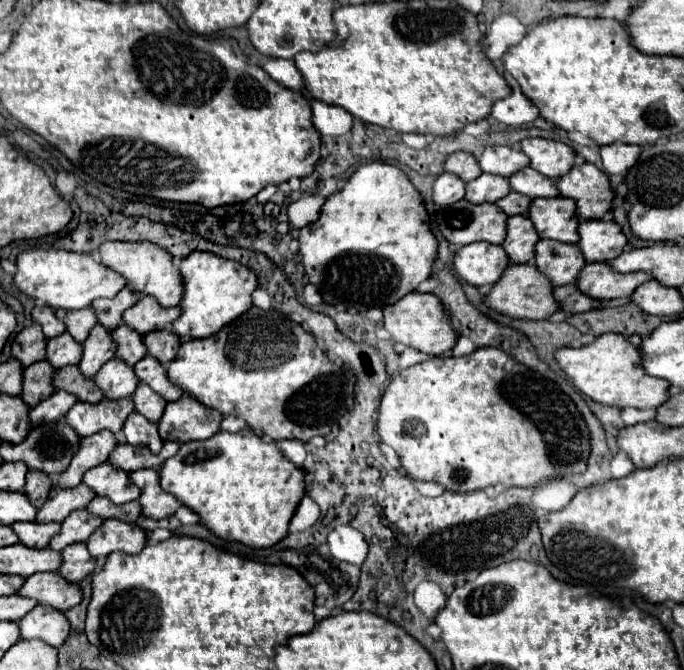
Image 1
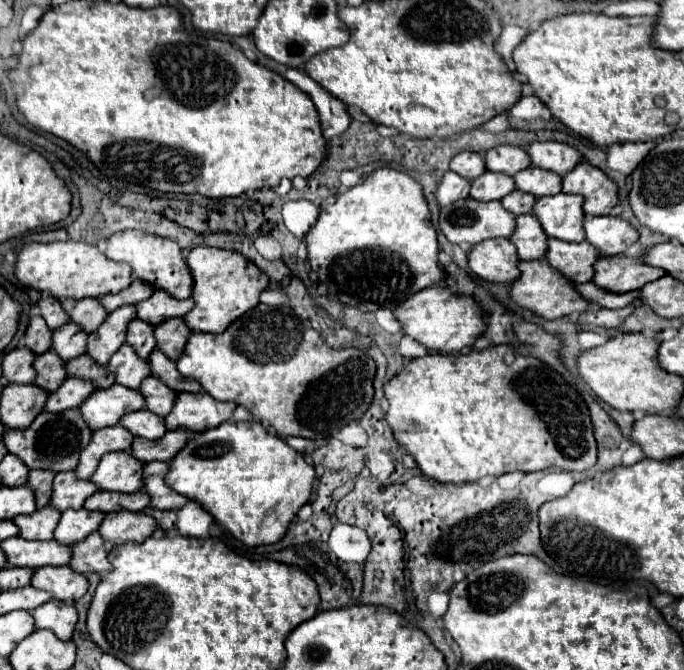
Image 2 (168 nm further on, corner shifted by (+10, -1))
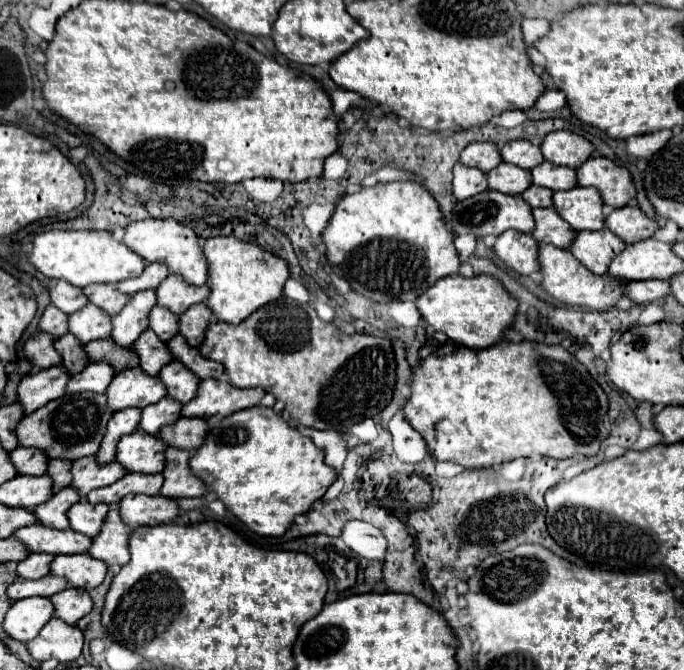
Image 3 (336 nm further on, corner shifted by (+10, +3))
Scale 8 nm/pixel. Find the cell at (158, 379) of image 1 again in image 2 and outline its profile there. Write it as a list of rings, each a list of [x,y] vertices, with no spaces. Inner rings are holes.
[[[156,349],[156,351],[148,357],[148,363],[150,363],[150,367],[152,367],[152,375],[158,377],[158,379],[162,379],[162,381],[164,381],[168,387],[172,387],[174,391],[178,391],[178,393],[184,393],[184,391],[190,391],[190,393],[202,391],[198,381],[180,377],[180,371],[176,369],[176,363],[174,363],[172,359],[168,359],[168,355],[160,353],[160,349]]]

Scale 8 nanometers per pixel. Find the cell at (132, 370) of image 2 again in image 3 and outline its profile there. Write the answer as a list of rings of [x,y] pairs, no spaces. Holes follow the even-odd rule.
[[[146,329],[138,341],[134,343],[132,351],[138,355],[140,359],[140,369],[150,375],[150,377],[156,377],[158,371],[168,363],[172,361],[172,357],[168,357],[168,347],[164,341],[160,341],[150,329]]]

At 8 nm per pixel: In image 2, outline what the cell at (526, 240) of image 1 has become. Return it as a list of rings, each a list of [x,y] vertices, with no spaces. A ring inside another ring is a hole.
[[[534,215],[516,217],[516,231],[510,241],[518,247],[520,259],[540,259],[548,251],[548,235],[540,229],[540,221]]]

